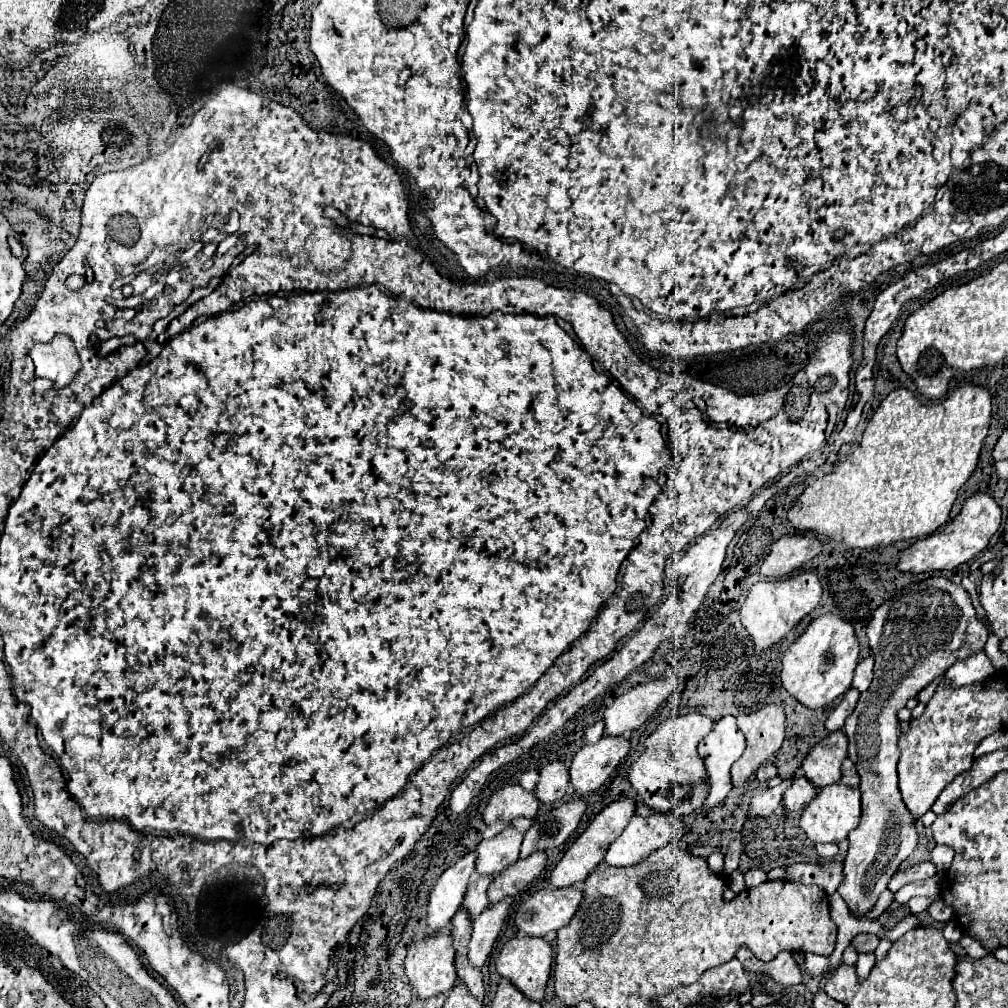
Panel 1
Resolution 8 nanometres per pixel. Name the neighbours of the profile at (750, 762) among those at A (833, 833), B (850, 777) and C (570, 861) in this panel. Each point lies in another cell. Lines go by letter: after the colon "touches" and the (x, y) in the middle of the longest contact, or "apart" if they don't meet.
A: apart
B: apart
C: apart

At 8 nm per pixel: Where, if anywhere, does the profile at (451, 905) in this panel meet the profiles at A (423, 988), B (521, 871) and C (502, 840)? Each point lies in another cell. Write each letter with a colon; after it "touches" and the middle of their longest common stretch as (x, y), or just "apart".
A: touches (438, 932)
B: apart
C: touches (475, 860)

